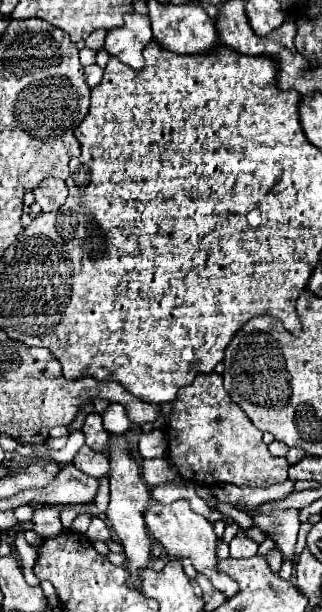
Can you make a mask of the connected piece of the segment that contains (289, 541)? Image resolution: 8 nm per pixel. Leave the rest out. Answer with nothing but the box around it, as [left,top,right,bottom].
[252,510,300,564]

